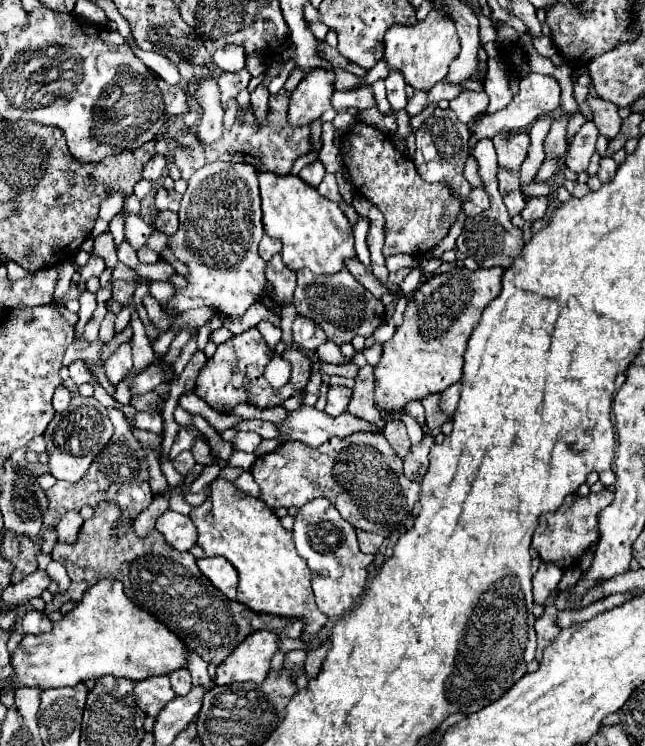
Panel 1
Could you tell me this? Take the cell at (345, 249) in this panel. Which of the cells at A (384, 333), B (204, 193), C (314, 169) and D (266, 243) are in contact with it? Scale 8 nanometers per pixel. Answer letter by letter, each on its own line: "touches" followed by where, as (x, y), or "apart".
A: apart
B: touches (260, 204)
C: touches (305, 182)
D: touches (277, 239)

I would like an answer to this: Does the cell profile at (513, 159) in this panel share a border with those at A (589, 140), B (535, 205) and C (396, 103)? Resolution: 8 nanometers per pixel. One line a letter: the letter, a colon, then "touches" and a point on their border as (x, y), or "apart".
A: apart
B: apart
C: apart

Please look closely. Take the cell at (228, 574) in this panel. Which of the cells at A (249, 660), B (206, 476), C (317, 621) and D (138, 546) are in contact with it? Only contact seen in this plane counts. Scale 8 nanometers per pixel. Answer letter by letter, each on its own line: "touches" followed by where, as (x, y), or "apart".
A: apart
B: apart
C: touches (233, 567)
D: touches (211, 583)

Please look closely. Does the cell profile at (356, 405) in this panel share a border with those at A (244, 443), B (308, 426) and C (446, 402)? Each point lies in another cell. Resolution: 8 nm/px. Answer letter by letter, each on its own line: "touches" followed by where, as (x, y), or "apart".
A: apart
B: touches (363, 419)
C: apart

